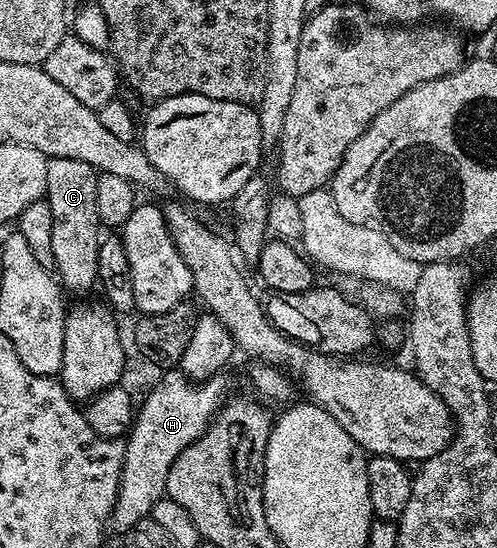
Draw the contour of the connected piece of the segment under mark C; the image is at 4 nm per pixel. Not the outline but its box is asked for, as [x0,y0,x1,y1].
[45,158,101,293]

